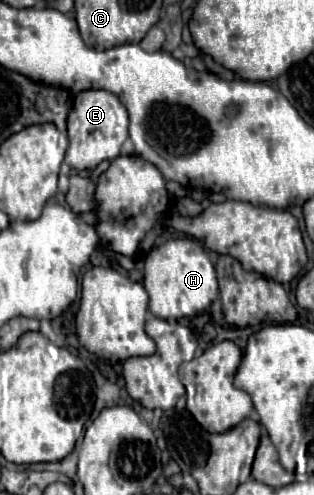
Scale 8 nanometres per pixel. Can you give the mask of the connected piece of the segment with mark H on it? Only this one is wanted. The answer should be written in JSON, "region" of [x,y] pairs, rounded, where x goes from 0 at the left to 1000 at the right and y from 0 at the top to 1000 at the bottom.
{"region":[[[611,481],[535,485],[478,505],[459,529],[459,582],[478,598],[478,630],[503,642],[624,638],[694,602],[688,545],[650,501]]]}

